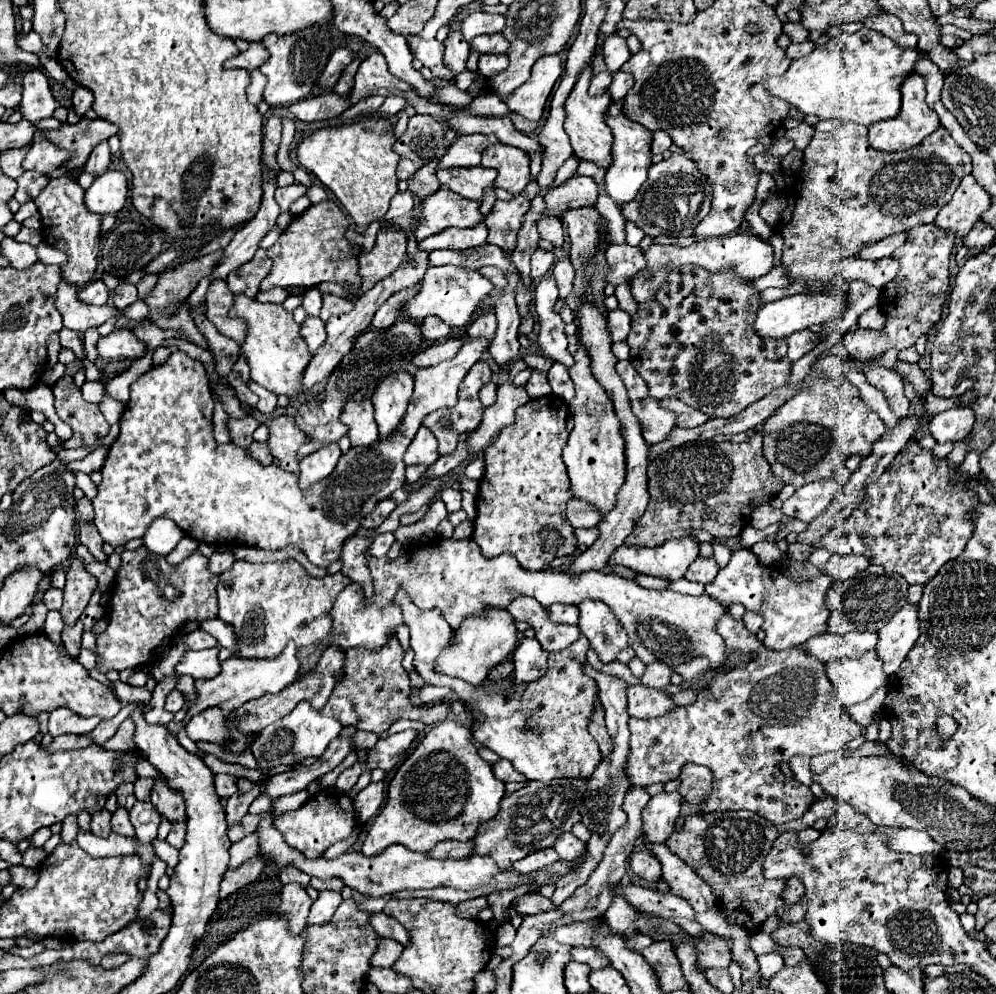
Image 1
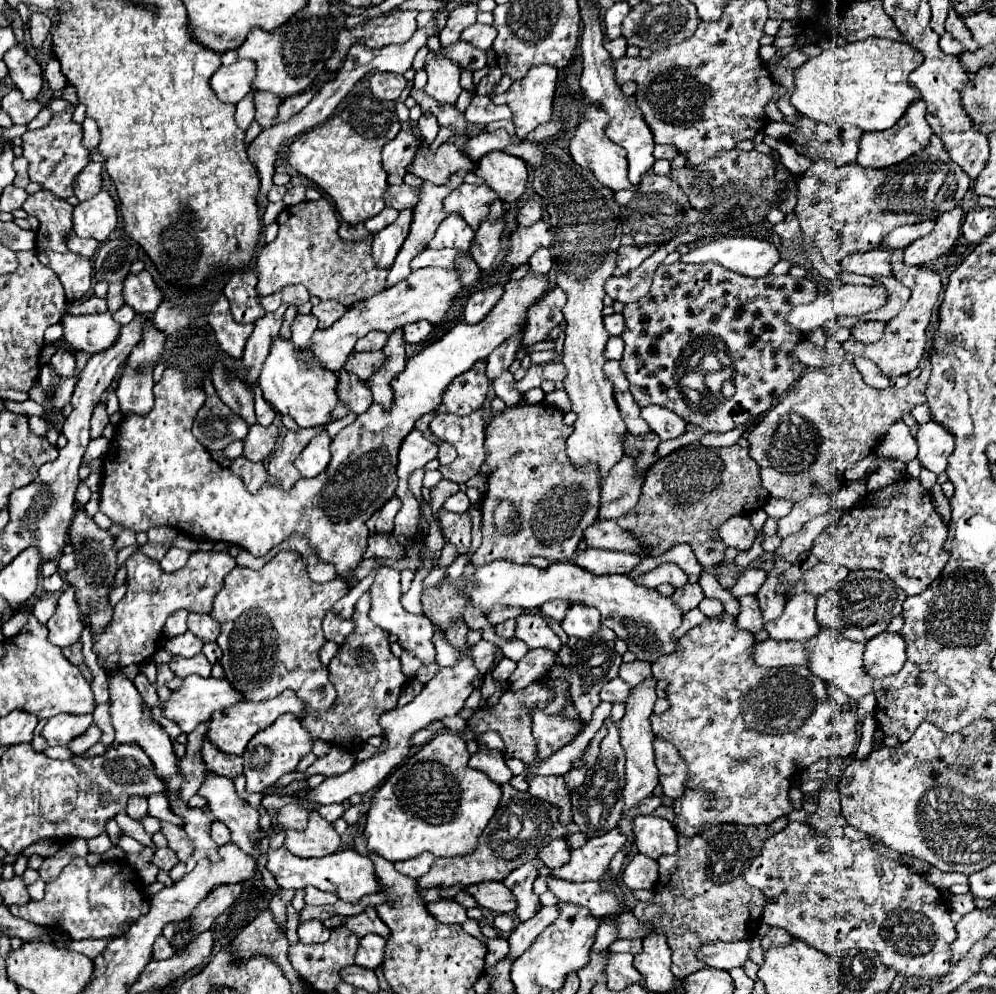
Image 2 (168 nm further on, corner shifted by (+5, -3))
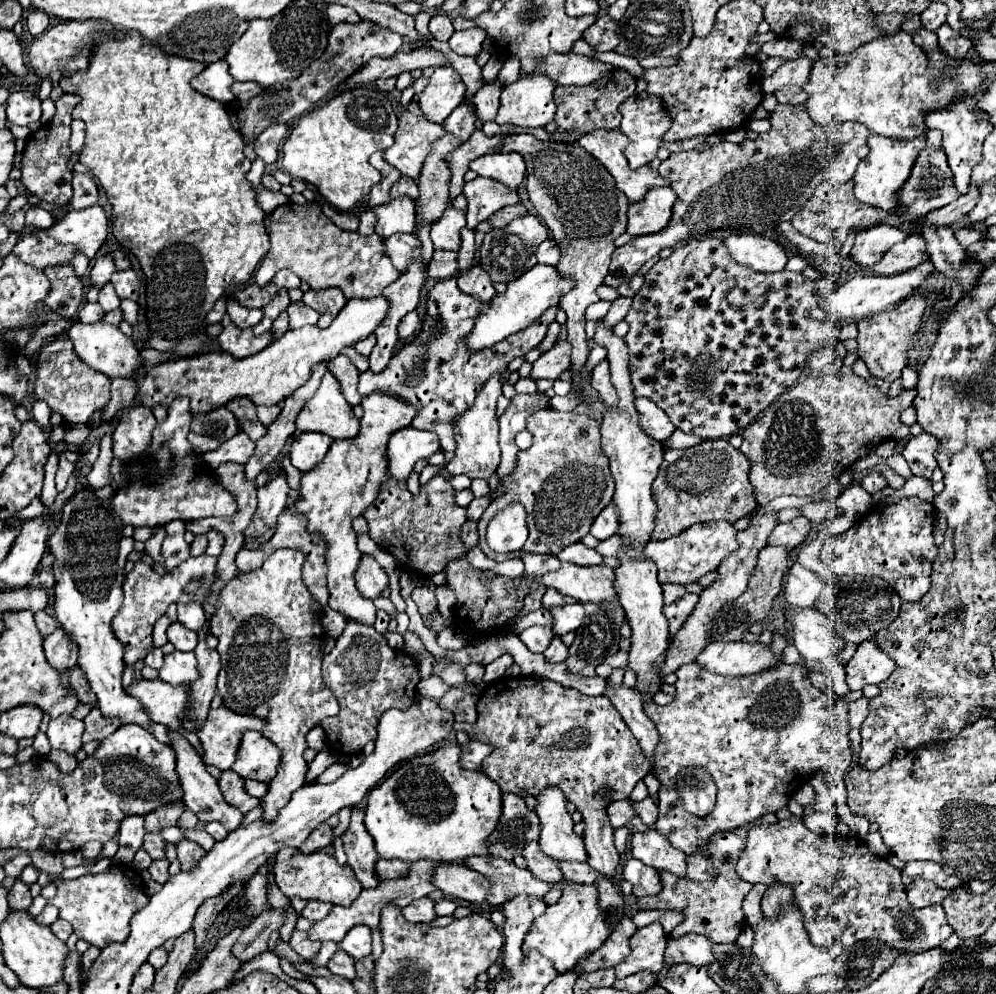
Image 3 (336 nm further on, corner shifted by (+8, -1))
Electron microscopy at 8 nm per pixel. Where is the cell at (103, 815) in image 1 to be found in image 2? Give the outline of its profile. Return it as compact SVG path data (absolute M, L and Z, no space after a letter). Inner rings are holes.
M103 833L103 835L97 835L95 839L89 839L87 841L87 847L89 847L89 853L103 855L107 849L111 849L111 841L109 841L107 833Z

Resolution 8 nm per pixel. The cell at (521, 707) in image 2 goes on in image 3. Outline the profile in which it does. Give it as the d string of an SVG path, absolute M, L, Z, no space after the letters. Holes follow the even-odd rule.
M504 677L486 687L478 701L478 721L476 723L454 723L454 731L466 731L470 739L490 743L494 747L492 755L484 761L484 773L500 785L502 791L516 793L526 791L538 795L544 787L556 785L564 791L568 801L576 803L576 809L584 817L586 833L584 845L588 853L588 865L598 871L598 879L594 881L598 889L598 905L608 915L608 923L616 929L620 917L624 917L624 897L614 885L614 873L618 867L620 853L614 847L614 829L606 817L606 799L598 795L598 789L612 787L612 799L626 799L634 785L644 779L652 765L642 755L642 749L632 737L630 729L624 725L618 711L612 707L606 695L588 697L578 689L566 689L556 681L546 681L542 677Z

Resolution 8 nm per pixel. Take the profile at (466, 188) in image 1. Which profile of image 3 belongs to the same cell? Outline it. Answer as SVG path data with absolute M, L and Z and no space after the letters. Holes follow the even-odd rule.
M412 101L408 109L402 111L398 131L394 133L394 145L386 149L384 159L402 175L418 179L432 143L438 137L444 137L444 125L424 119L414 103L416 101Z

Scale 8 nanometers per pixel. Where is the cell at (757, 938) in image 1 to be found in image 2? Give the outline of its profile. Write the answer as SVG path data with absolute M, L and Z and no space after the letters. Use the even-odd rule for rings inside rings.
M709 941L699 947L697 959L713 969L729 971L733 967L743 967L743 963L747 961L747 953L749 941L733 941L733 943Z

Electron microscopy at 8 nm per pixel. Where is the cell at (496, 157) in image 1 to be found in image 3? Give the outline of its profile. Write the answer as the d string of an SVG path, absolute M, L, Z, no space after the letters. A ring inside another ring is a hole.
M490 153L472 161L470 169L476 171L480 177L490 177L500 181L512 191L518 189L526 173L524 161L518 153Z

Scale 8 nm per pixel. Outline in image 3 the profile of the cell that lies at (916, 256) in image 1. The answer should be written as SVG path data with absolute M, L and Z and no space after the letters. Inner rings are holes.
M914 295L892 311L884 311L858 321L858 357L868 365L874 377L880 377L890 383L900 377L900 371L908 365L908 351L912 349L912 343L918 339L924 309L926 297Z

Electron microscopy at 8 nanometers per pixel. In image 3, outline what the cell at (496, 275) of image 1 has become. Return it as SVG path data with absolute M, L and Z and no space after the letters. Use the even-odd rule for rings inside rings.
M434 251L430 267L426 271L432 279L448 279L460 273L458 269L458 253L452 251Z

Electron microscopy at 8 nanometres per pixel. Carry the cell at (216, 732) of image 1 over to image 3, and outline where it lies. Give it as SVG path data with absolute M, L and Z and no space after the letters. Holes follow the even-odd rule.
M232 769L222 771L218 783L220 783L220 791L222 791L224 799L226 799L230 805L238 807L242 813L248 813L250 809L254 809L256 805L260 805L260 801L258 801L256 797L250 797L250 795L246 793L246 789L244 789L244 779L242 779L238 773L234 773Z

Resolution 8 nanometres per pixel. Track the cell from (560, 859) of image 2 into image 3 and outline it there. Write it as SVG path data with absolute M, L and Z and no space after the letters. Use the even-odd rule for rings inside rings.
M536 841L528 843L524 849L524 857L528 861L528 869L542 881L560 881L562 871L554 857L548 857L542 853L540 845Z

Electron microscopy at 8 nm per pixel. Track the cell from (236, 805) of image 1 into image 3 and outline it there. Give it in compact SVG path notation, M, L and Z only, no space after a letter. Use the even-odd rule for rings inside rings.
M246 731L240 741L238 759L232 769L244 779L270 783L272 777L276 777L278 773L280 757L282 753L278 745L272 745L268 737L264 737L260 731Z

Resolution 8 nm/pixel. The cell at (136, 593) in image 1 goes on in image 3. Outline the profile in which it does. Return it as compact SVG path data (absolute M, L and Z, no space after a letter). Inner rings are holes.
M198 555L198 557L188 557L184 563L180 563L172 573L158 575L150 565L144 561L136 561L134 569L126 575L124 581L124 603L116 617L112 619L112 629L116 639L124 645L124 663L132 665L148 655L152 649L152 627L158 617L166 613L166 607L172 603L190 603L198 601L204 603L206 597L210 595L212 583L216 581L216 557L210 555ZM198 581L198 589L194 593L186 593L186 587Z

